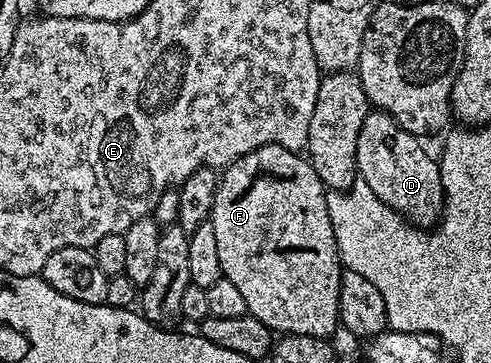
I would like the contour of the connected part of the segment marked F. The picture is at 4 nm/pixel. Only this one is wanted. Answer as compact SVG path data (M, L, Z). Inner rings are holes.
M264 145L255 151L251 151L245 157L235 159L226 165L220 174L215 191L215 203L209 216L211 227L215 227L215 243L219 250L219 267L221 275L239 290L249 308L248 314L259 320L260 323L277 335L291 336L313 336L332 338L332 333L339 329L341 312L339 311L339 287L341 286L341 274L343 266L341 257L337 254L335 243L335 231L331 227L331 215L327 215L327 190L319 175L315 175L313 164L309 162L300 152L279 147L278 145Z

